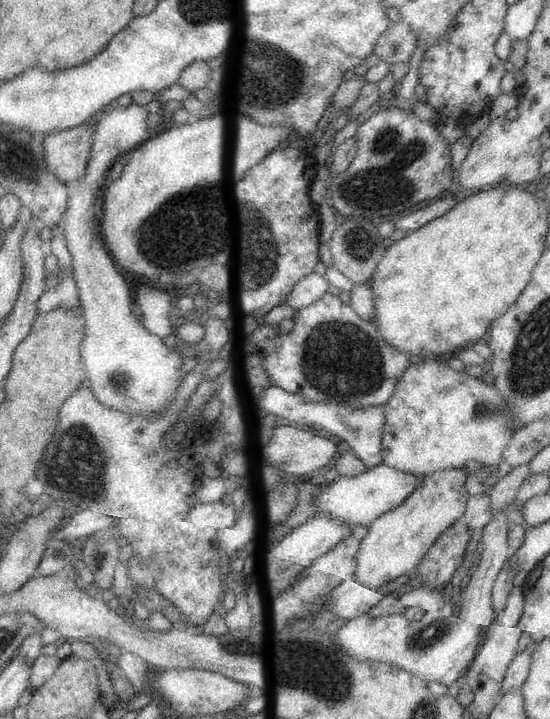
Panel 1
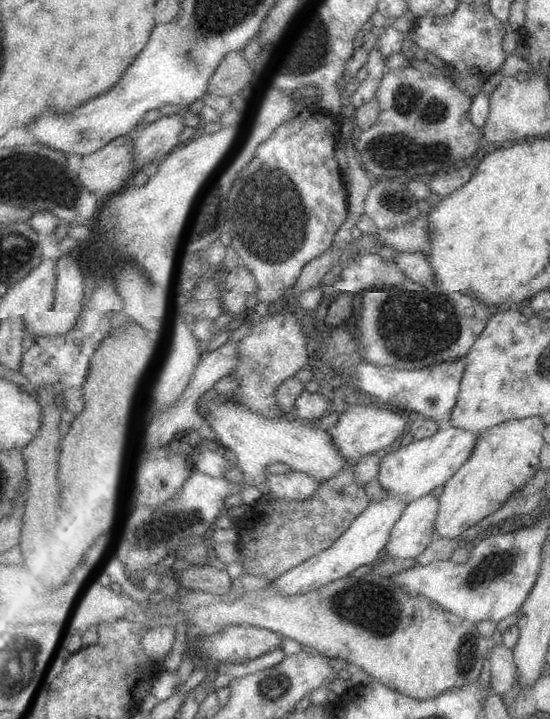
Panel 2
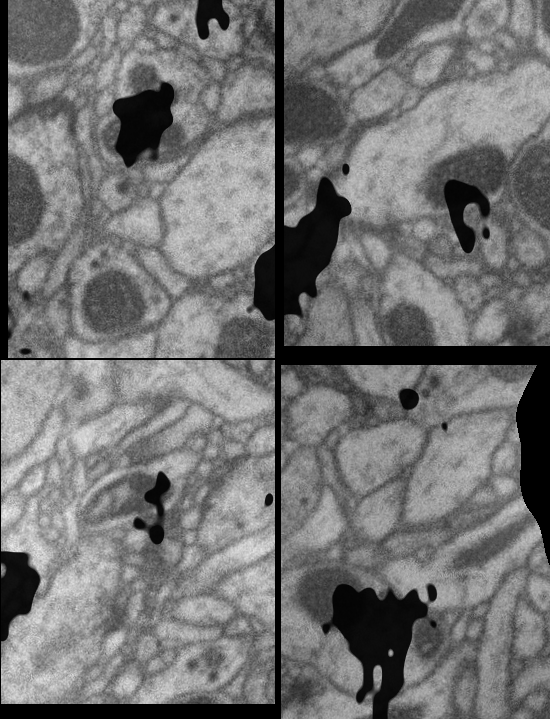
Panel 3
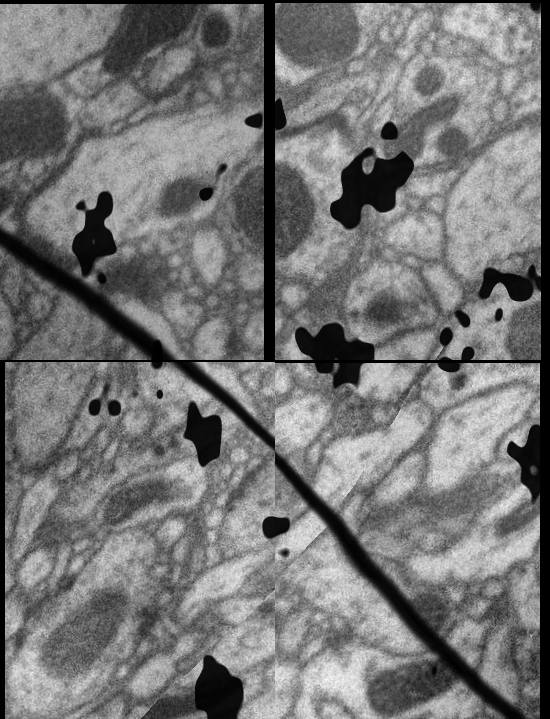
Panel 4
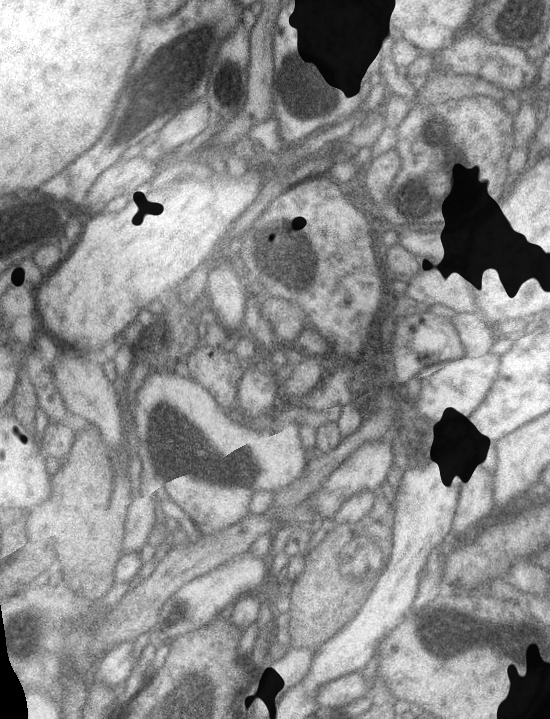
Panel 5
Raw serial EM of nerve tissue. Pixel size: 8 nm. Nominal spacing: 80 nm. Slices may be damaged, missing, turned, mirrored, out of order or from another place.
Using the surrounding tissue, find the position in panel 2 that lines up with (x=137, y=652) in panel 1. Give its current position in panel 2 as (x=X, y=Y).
(x=151, y=628)

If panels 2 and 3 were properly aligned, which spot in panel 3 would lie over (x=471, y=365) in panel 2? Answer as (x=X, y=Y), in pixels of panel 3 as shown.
(x=154, y=348)

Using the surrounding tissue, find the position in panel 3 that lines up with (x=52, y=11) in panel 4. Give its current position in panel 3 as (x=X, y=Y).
(x=325, y=1)

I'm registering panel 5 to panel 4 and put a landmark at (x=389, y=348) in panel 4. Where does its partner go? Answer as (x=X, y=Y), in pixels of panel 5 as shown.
(x=445, y=379)

